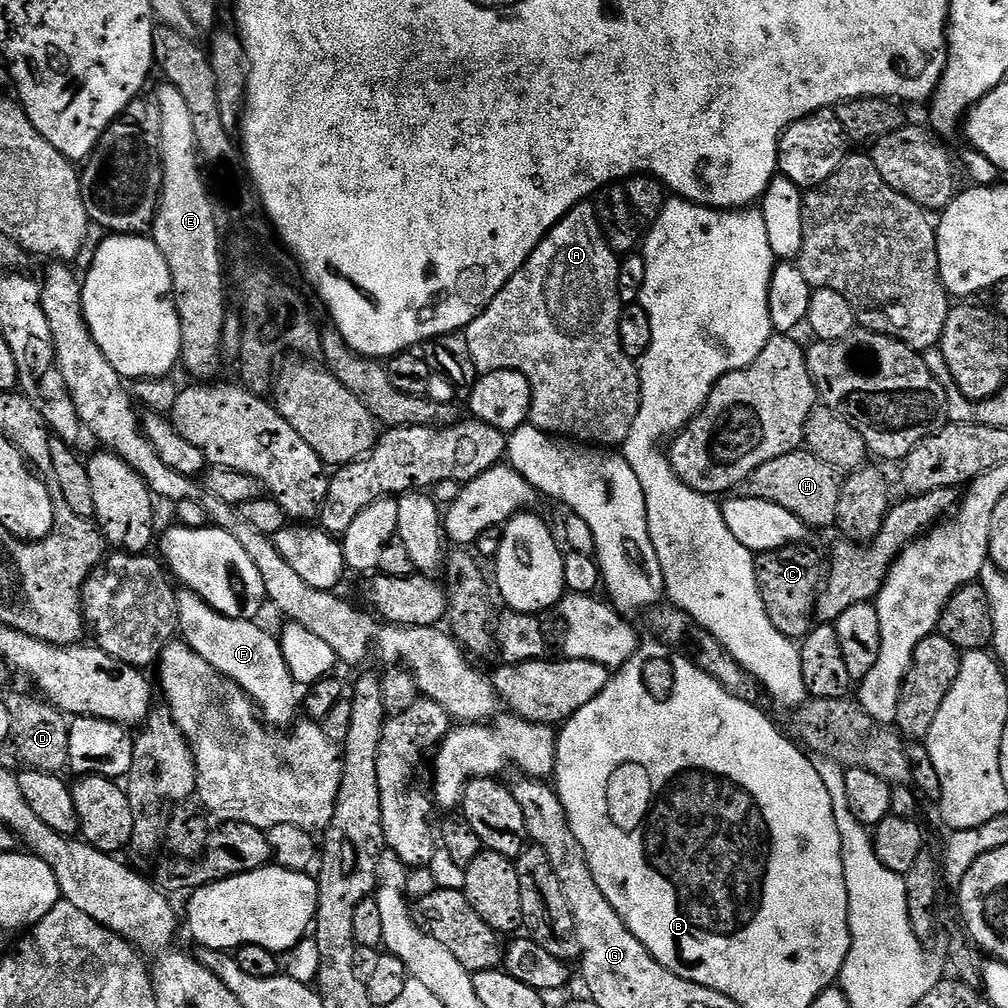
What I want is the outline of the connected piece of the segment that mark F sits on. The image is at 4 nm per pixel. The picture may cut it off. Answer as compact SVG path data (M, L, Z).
M177 591L176 605L180 615L178 632L184 643L206 658L214 670L233 680L252 699L259 715L269 725L291 725L297 719L302 692L286 666L280 641L275 635L271 636L266 629L259 628L259 623L223 616L221 612L214 611L197 592Z

